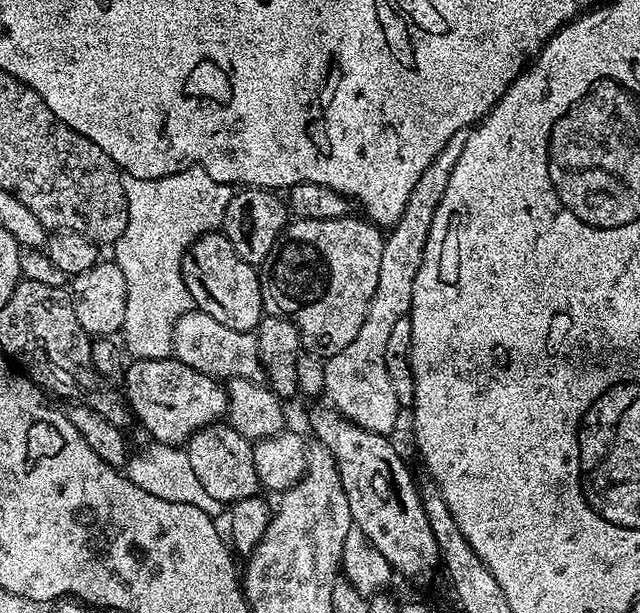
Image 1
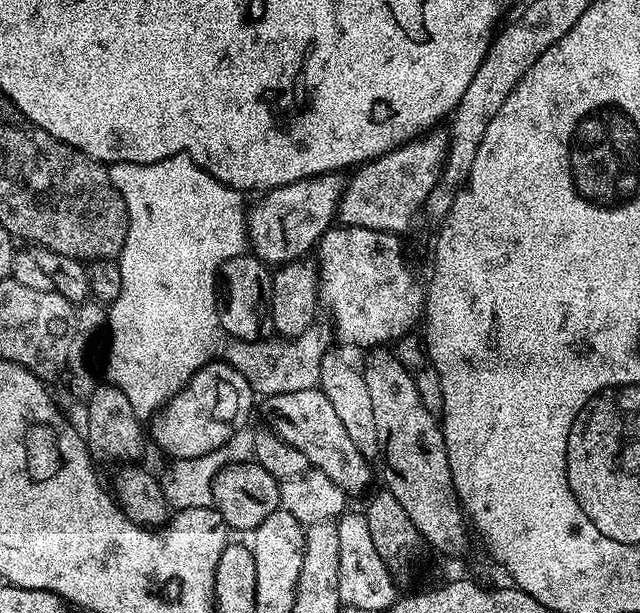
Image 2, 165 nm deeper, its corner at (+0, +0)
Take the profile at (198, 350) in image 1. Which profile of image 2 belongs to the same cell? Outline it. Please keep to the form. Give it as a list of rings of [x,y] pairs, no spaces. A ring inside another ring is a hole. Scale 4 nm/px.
[[[327,323],[324,324],[311,324],[302,334],[291,338],[232,338],[227,341],[222,356],[226,363],[238,370],[238,374],[242,374],[242,378],[246,378],[246,382],[250,382],[253,393],[260,395],[261,392],[261,397],[294,394],[294,390],[310,390],[319,385],[322,358],[334,344],[333,329]]]

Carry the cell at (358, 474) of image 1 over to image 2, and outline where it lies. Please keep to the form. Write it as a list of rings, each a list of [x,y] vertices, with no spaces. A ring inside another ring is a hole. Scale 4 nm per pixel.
[[[319,386],[310,390],[294,390],[294,394],[270,396],[263,403],[267,427],[294,446],[294,450],[302,450],[309,465],[315,471],[326,474],[326,478],[330,478],[330,482],[337,484],[345,494],[360,492],[371,482],[373,465],[354,446],[337,411]]]

